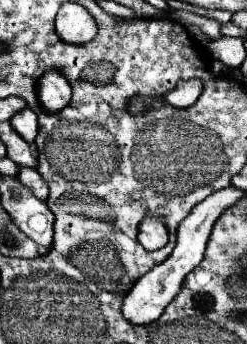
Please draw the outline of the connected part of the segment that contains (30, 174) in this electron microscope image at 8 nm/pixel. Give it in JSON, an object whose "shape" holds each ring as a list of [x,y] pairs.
{"shape":[[[21,165],[17,179],[19,179],[21,183],[25,183],[25,185],[35,193],[35,197],[39,197],[41,201],[47,199],[49,189],[47,189],[47,183],[43,181],[43,177],[37,173],[37,169],[33,169],[33,167],[23,167],[23,165]]]}

